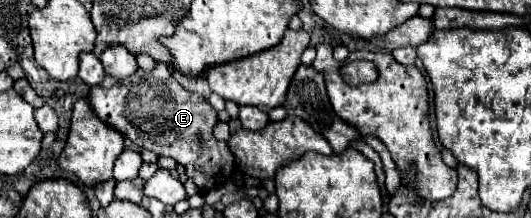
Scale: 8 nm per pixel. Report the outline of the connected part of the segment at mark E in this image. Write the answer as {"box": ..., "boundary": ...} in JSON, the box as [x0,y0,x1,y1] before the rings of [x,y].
{"box":[88,62,234,192],"boundary":[[[156,62],[152,70],[138,68],[130,78],[122,80],[106,74],[98,86],[90,88],[88,102],[104,124],[130,138],[142,150],[170,156],[182,164],[200,192],[212,190],[220,180],[230,178],[234,172],[234,156],[228,144],[216,140],[212,134],[218,112],[208,100],[182,88],[164,62]]]}

